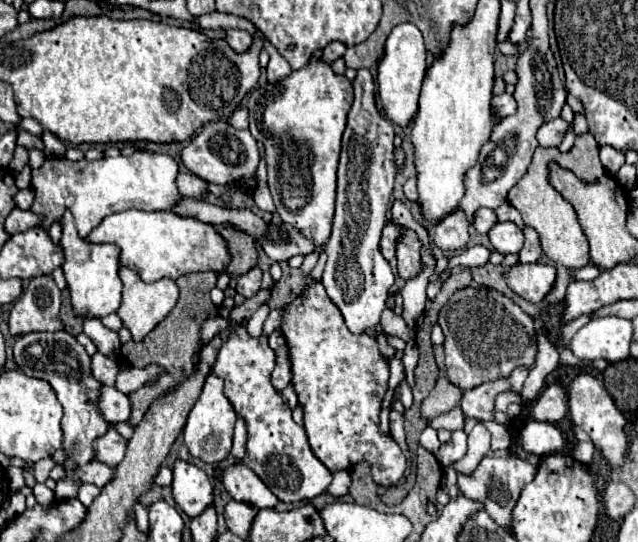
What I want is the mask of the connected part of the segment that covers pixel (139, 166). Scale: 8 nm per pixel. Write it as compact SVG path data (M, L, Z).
M137 151L129 157L119 155L119 157L105 157L99 161L69 161L65 157L47 157L45 163L39 169L31 171L31 189L35 191L35 203L31 205L31 211L41 215L41 229L49 229L55 221L63 219L63 213L69 209L73 213L75 225L79 229L79 237L85 239L107 215L127 211L127 209L141 209L141 211L165 211L173 201L177 201L179 189L175 185L177 177L177 161L169 155L153 155L147 151Z

